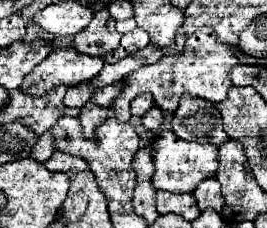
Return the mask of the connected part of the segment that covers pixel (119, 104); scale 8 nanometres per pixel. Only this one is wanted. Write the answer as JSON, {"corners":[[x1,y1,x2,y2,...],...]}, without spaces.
{"corners":[[203,27,203,29,199,29,199,33,193,33,187,39,183,53,165,55,155,65,143,67,143,69,127,75,127,89,123,91,123,97,119,97,119,101,115,101,115,111,107,113,107,109,99,109,97,105,91,105,91,101,87,101,89,105,81,107,81,117,79,117,83,121,83,133,87,133,87,137,91,137,95,125,99,125,99,121,103,121,107,117,119,117,119,121,129,121,129,117,131,117,129,103,139,93,151,93,155,97,157,105,165,113,177,111,179,99,183,97,185,91,193,97,201,97,201,99,219,103,219,101,223,101,223,97,227,97,227,91,231,87,227,73,229,73,231,65,237,65,237,63,239,63,239,59,235,57,235,49,219,43,213,29]]}

